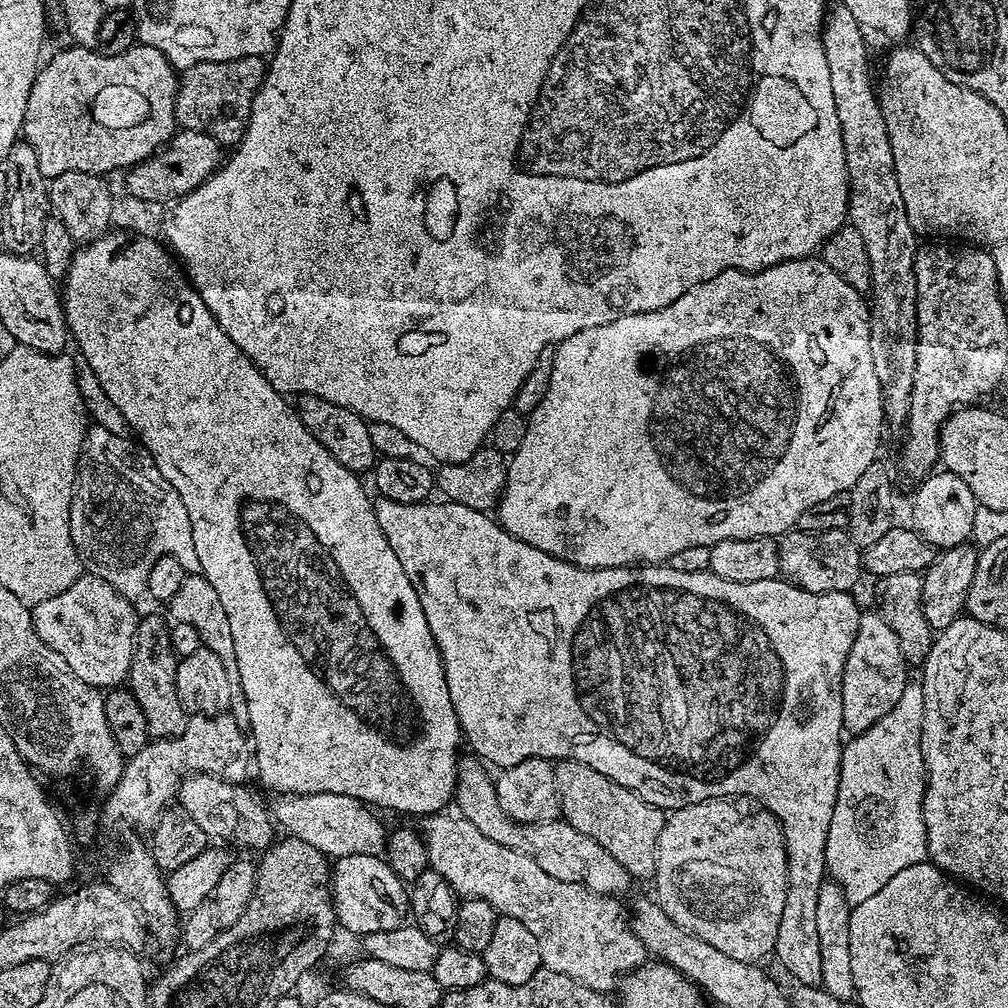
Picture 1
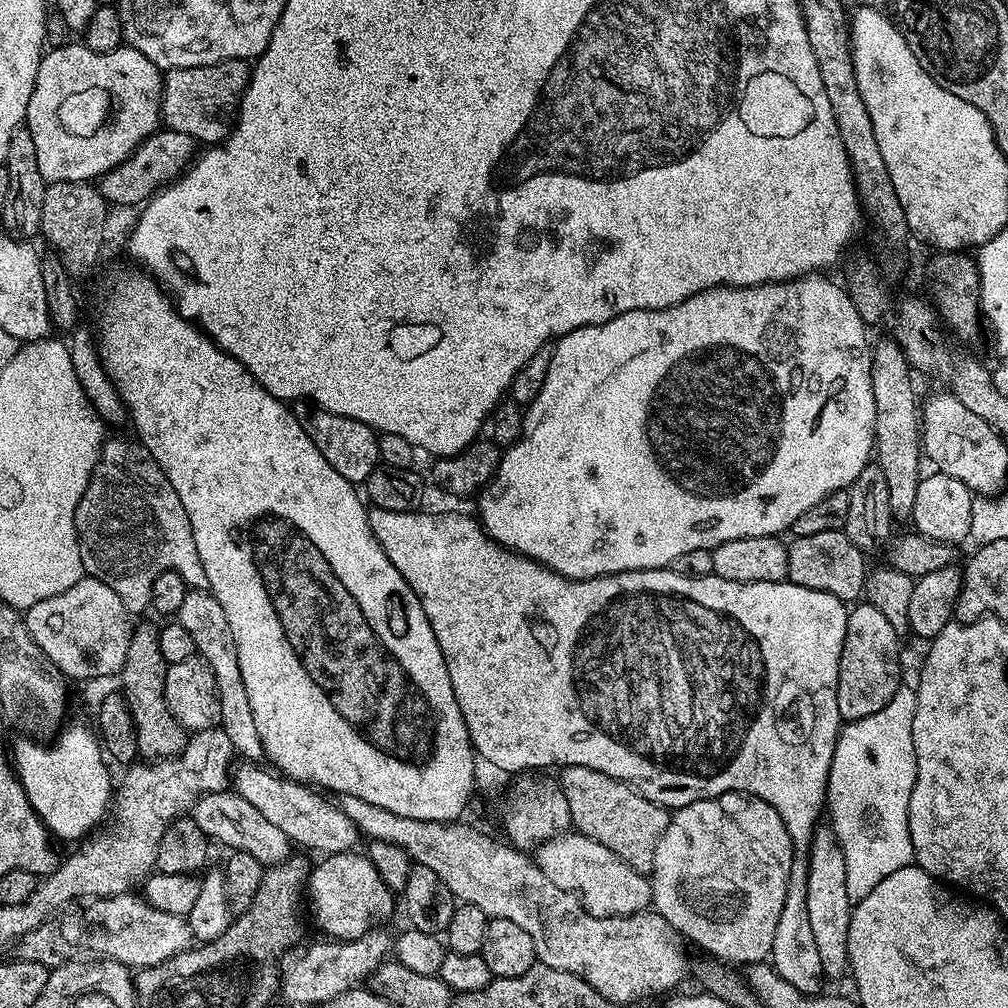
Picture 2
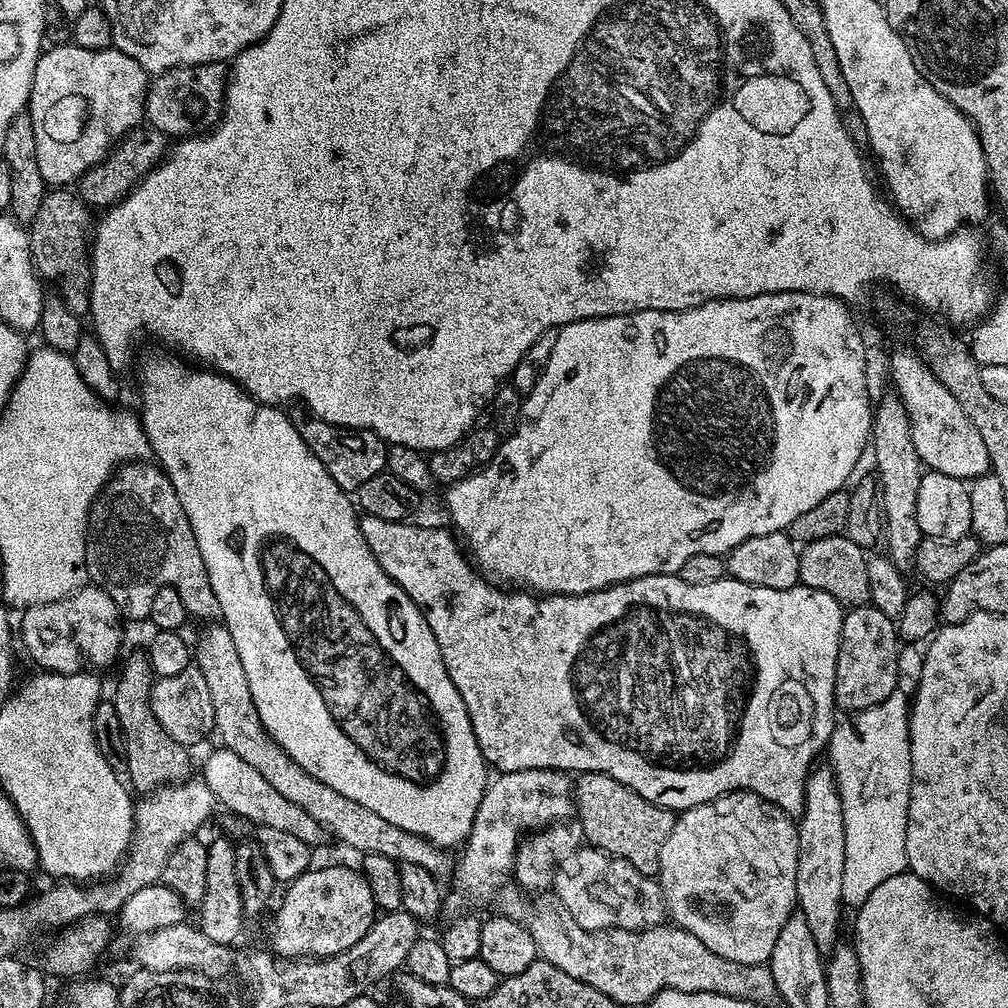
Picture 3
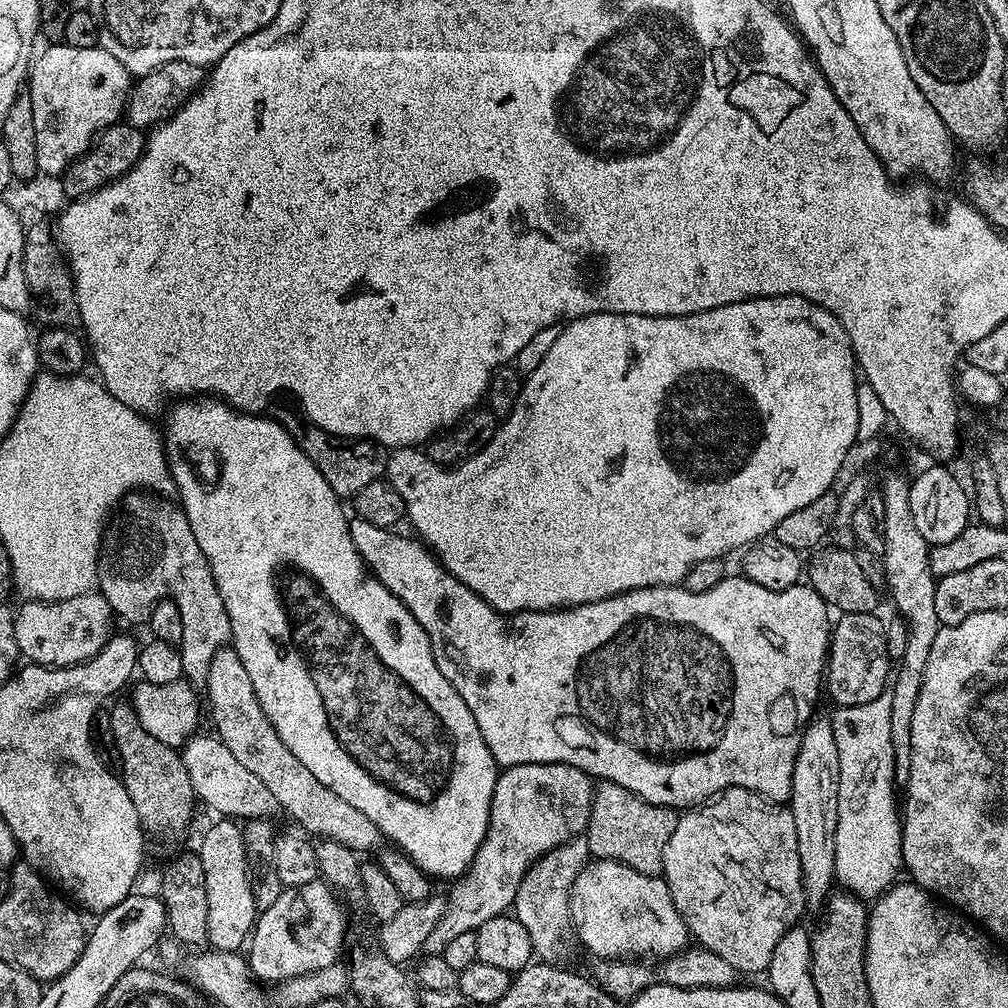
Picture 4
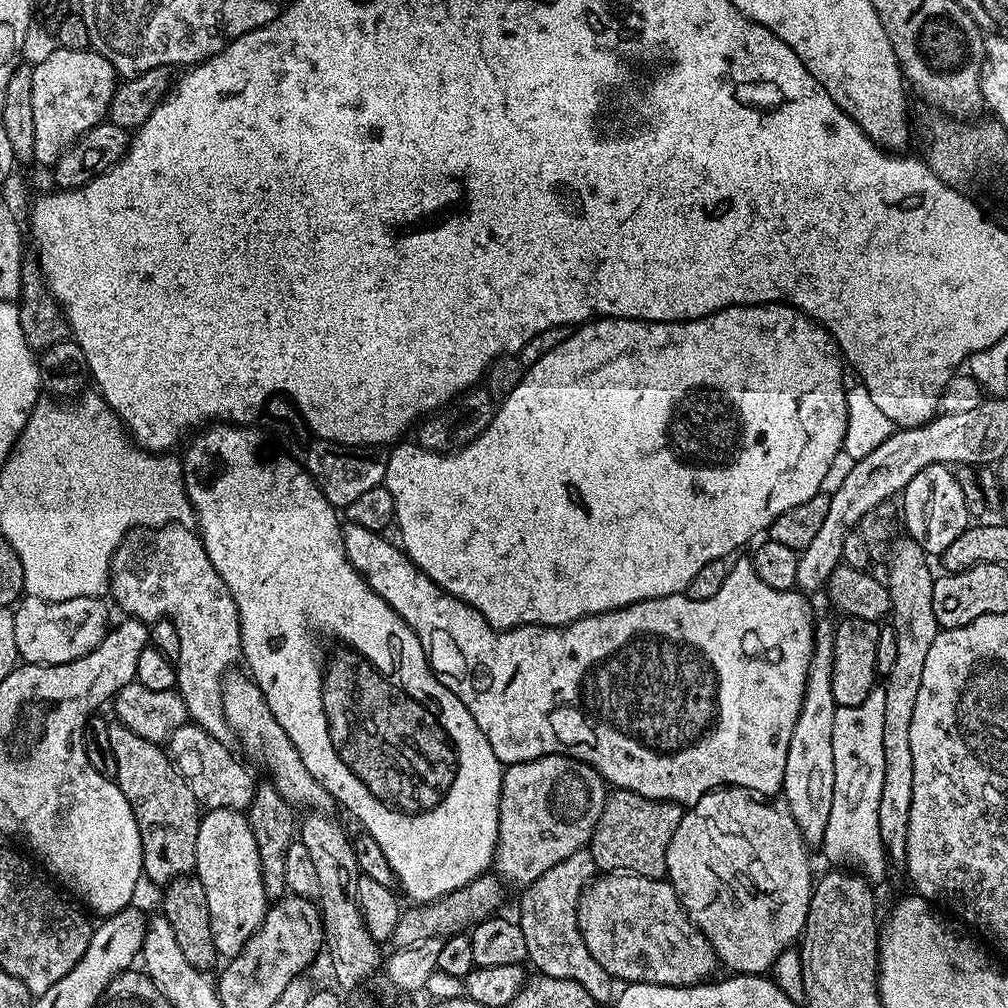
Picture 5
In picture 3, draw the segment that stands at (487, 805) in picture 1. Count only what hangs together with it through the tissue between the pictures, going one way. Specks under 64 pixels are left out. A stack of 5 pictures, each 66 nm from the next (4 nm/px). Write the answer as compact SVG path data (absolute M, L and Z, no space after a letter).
M582 846L572 856L569 856L562 865L562 870L557 871L552 878L552 888L557 900L574 914L574 922L588 932L606 932L621 928L627 932L638 932L641 928L652 928L655 924L665 923L666 909L664 899L660 893L660 885L655 879L630 866L617 856L610 856L600 848Z

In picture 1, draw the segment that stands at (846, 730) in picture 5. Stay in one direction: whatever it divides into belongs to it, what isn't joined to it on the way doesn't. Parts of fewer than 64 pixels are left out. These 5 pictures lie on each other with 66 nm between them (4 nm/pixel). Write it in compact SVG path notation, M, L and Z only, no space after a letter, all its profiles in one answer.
M909 680L894 710L890 714L882 714L878 722L865 732L855 733L852 740L840 749L840 777L838 778L838 796L834 802L834 818L830 818L830 834L826 838L827 875L846 896L849 906L866 902L898 870L906 870L906 866L923 864L928 860L926 832L922 818L922 802L924 801L924 759L921 750L922 706L924 705L924 687L916 680Z

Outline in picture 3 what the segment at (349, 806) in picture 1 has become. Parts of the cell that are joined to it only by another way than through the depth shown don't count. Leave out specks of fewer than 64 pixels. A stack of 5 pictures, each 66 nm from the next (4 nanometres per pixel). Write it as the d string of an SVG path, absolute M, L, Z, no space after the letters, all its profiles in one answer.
M217 747L217 752L212 752L208 756L208 761L204 764L202 779L204 785L215 794L217 801L221 805L225 804L230 811L238 816L245 816L248 820L257 820L255 823L260 826L274 826L274 830L286 830L286 834L294 834L294 838L302 838L302 842L308 845L315 845L315 840L322 835L322 829L302 806L294 806L290 798L282 798L254 766L249 766L247 762L242 762L238 754L234 754L228 748Z

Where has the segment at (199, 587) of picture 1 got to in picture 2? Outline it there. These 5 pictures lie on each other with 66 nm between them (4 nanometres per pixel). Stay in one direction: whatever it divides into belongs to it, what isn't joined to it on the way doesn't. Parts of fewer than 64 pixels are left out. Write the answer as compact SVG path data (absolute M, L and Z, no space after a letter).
M190 590L186 598L182 598L182 606L178 613L178 623L186 626L186 634L194 638L194 646L197 653L214 670L214 678L218 686L218 702L220 703L219 727L224 733L233 749L237 753L244 755L243 759L248 762L260 762L265 759L262 738L258 738L258 726L254 726L254 710L250 710L250 698L246 698L246 682L242 682L242 670L238 666L238 650L234 646L234 633L230 630L230 622L226 622L226 613L222 611L222 606L218 606L218 598L214 598L207 590Z

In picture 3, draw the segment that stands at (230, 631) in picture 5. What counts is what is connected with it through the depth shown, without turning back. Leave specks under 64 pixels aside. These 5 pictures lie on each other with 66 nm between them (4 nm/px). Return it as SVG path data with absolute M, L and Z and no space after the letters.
M128 462L117 467L112 479L92 501L86 535L89 539L86 546L89 581L95 587L103 588L106 594L110 594L110 598L114 598L121 617L147 621L150 602L154 602L158 586L178 590L189 617L205 616L205 621L208 622L219 617L218 598L214 598L214 590L206 574L206 562L202 562L202 554L198 551L198 542L194 542L190 518L186 518L186 510L182 510L182 502L178 502L178 494L168 481L168 476L155 463Z

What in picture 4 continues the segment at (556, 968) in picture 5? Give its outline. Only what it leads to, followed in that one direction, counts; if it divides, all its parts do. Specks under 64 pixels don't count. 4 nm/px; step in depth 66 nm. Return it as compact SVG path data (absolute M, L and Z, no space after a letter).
M577 838L550 850L526 870L516 891L514 915L518 922L522 922L522 926L526 926L526 934L530 934L530 946L537 961L557 966L565 963L569 938L574 934L570 894L578 874L589 860L587 839Z

